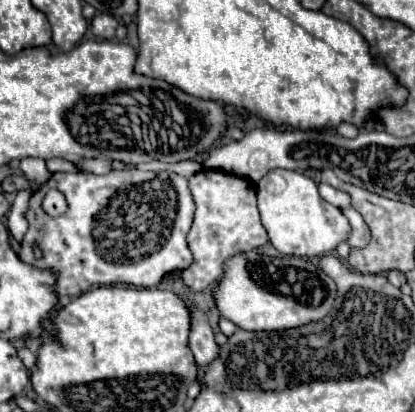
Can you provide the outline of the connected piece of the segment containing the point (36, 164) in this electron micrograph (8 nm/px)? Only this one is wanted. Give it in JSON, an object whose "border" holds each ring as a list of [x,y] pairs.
{"border":[[[25,157],[21,161],[21,171],[23,171],[23,175],[27,179],[31,179],[33,187],[41,187],[49,179],[45,161],[43,159],[37,159],[37,157]]]}

